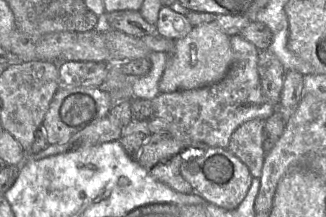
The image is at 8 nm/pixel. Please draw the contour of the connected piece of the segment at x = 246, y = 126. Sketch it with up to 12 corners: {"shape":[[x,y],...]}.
{"shape":[[252,119],[231,135],[228,150],[254,178],[262,175],[265,120]]}

